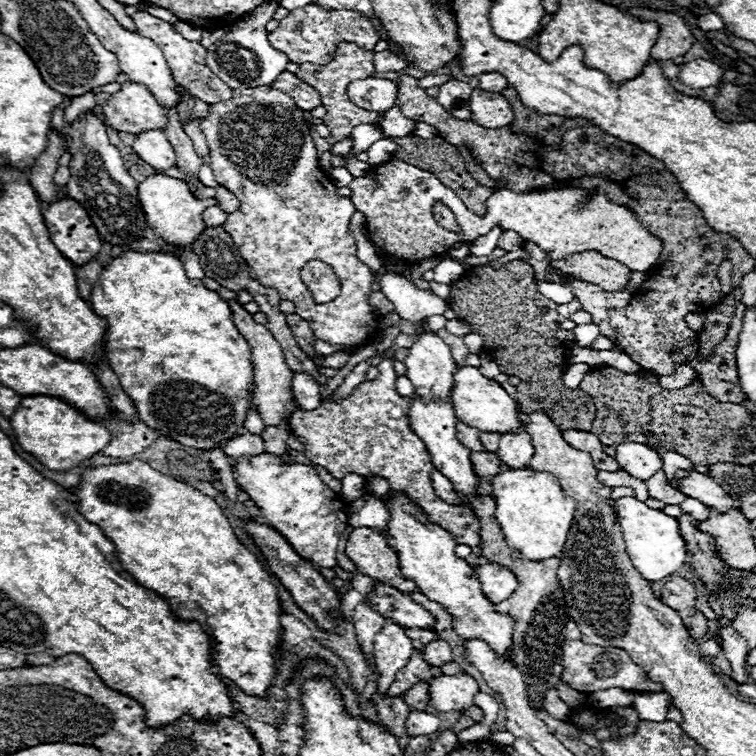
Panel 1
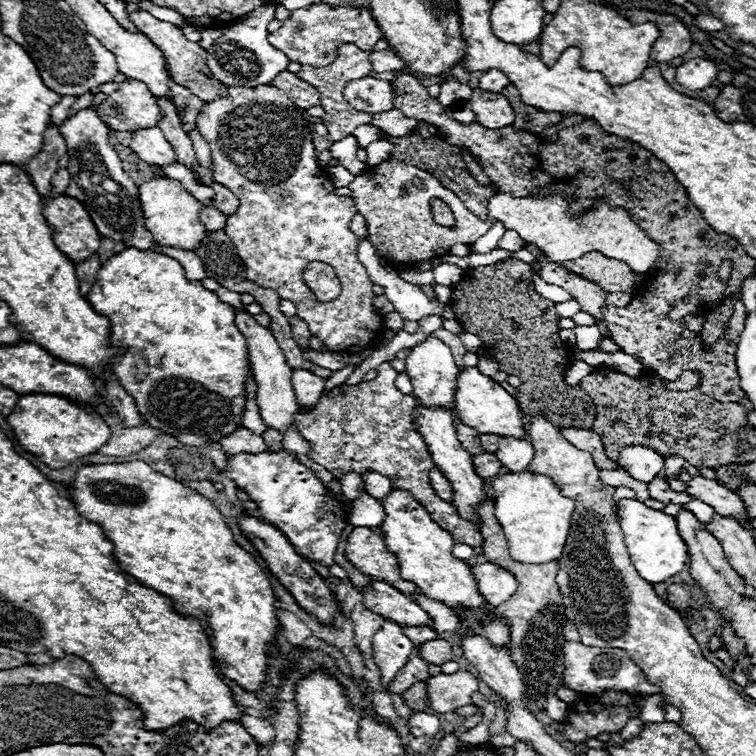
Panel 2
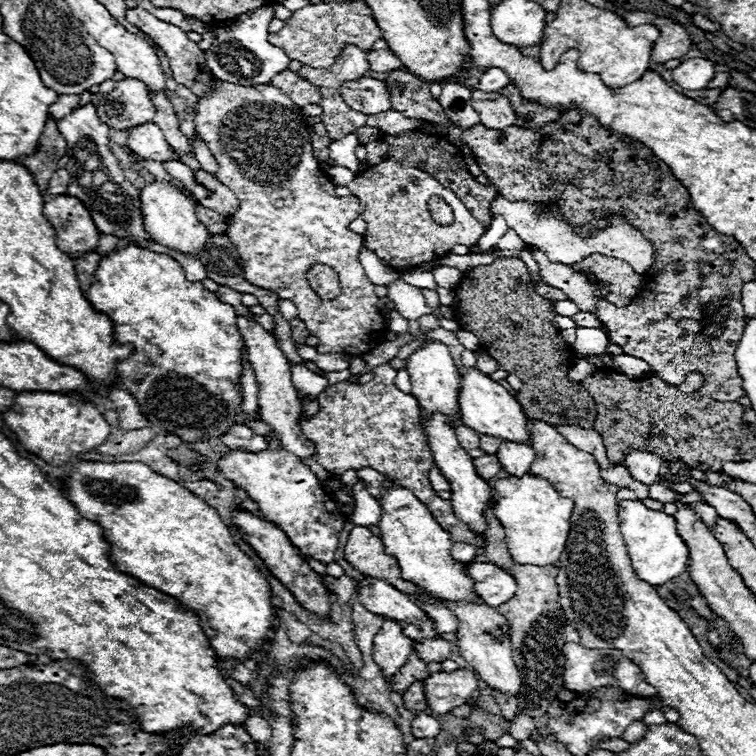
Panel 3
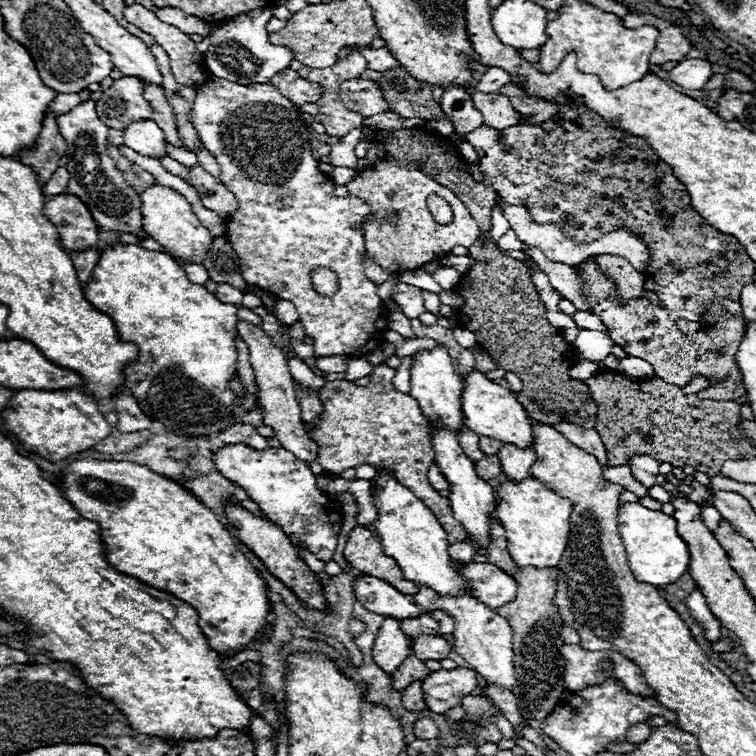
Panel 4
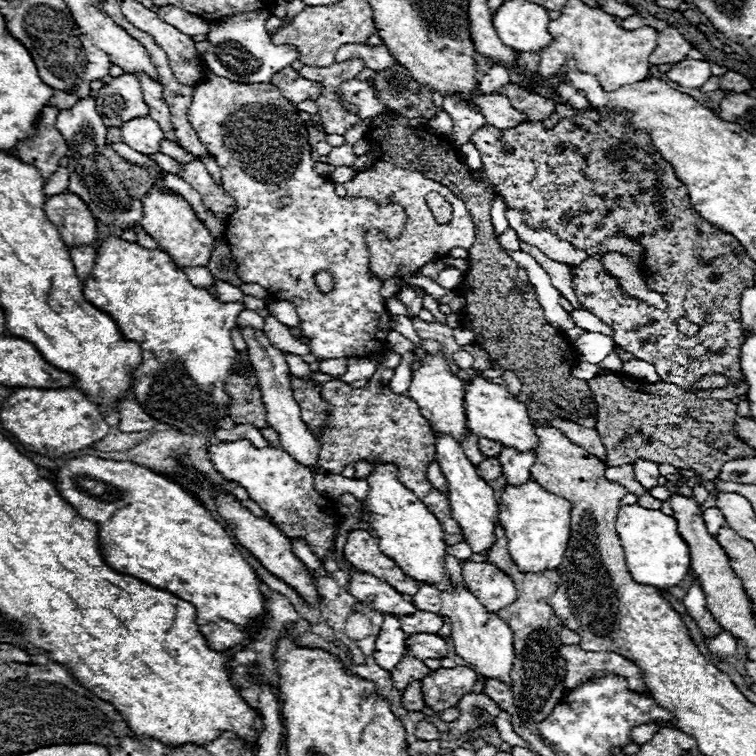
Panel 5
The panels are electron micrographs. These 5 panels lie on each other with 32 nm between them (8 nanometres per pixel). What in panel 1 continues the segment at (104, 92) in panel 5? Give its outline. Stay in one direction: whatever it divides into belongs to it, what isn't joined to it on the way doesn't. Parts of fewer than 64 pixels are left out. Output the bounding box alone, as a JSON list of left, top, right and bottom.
[102,82,168,134]

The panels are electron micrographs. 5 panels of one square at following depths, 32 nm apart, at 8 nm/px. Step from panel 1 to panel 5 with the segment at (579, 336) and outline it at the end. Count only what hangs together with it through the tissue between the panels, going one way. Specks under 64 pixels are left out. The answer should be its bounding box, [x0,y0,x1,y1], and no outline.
[574,332,616,364]

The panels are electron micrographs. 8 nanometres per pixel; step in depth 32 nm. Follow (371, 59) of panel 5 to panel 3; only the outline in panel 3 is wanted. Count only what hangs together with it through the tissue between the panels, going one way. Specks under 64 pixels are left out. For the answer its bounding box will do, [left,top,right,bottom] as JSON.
[368,48,404,72]

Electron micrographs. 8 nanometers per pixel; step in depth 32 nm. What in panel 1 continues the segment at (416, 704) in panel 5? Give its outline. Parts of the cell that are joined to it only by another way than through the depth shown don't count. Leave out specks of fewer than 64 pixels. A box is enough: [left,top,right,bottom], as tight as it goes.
[402,682,430,710]

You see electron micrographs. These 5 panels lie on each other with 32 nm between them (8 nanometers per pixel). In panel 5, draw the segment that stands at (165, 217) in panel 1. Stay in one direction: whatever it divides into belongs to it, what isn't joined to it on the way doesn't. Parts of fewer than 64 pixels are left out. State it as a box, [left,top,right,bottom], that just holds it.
[142,190,214,268]

